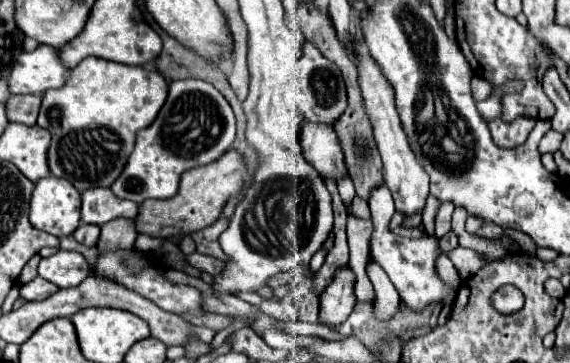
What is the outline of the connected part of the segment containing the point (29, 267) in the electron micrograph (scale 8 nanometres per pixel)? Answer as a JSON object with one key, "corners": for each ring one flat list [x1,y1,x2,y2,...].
{"corners":[[33,255,33,257,29,259,29,263,23,267,23,271,21,271,21,275,19,275,19,283,21,283,21,285,27,283,29,279,33,279,33,277,37,275,37,265,39,265,39,261,41,261,39,255]]}

